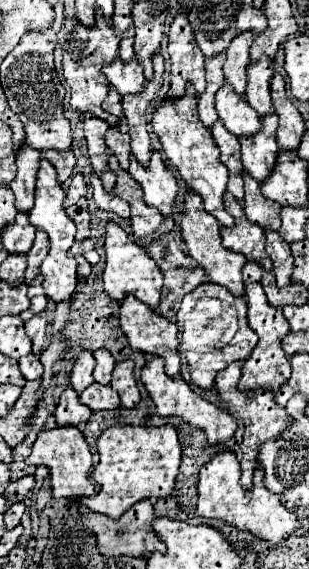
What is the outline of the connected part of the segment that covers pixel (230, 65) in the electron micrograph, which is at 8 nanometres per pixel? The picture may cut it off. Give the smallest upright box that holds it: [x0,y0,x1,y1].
[224,33,254,95]

